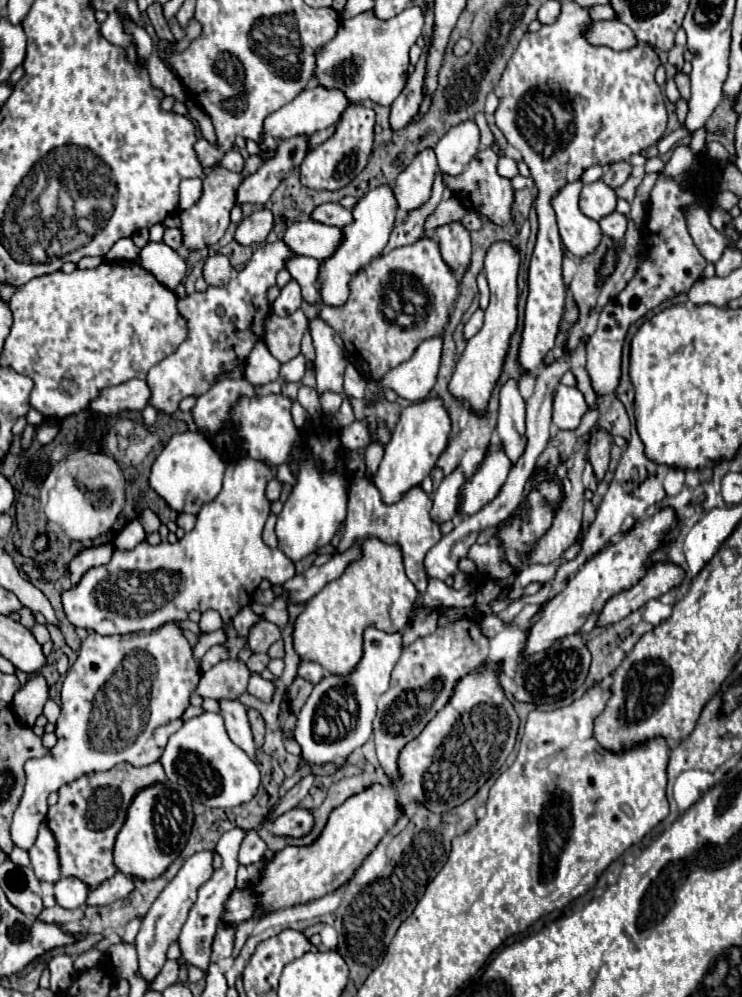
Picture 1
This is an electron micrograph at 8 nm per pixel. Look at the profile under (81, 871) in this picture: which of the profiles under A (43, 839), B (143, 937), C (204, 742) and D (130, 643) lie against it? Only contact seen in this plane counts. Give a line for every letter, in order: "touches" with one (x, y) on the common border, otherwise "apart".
A: touches (56, 847)
B: apart
C: touches (163, 770)
D: touches (108, 769)

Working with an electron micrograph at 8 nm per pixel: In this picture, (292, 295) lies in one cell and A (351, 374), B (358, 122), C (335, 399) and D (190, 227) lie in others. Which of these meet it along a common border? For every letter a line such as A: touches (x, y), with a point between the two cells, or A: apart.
A: apart
B: apart
C: apart
D: apart

